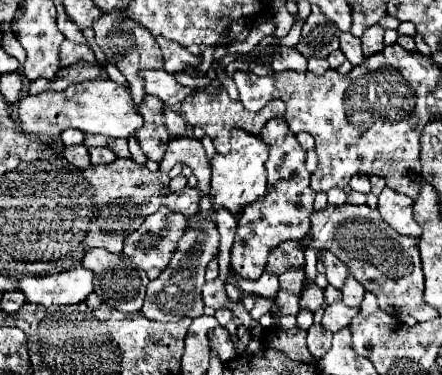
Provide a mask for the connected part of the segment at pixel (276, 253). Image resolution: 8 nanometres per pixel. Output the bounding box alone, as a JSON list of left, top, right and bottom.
[265,241,305,275]

